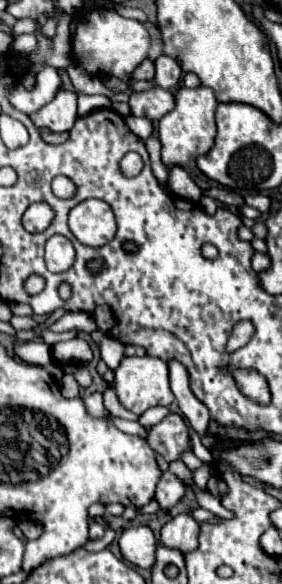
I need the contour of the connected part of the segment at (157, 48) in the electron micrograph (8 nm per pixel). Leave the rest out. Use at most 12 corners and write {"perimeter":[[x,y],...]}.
{"perimeter":[[147,25],[151,31],[149,59],[155,61],[163,53],[159,29]]}

